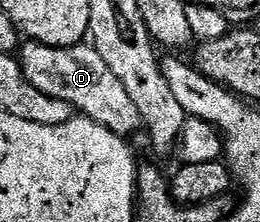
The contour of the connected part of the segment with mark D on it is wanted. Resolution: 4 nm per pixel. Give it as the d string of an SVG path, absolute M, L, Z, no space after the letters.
M35 41L25 44L19 48L18 58L22 73L26 73L26 81L30 81L34 89L46 93L51 99L66 101L84 119L98 121L98 125L110 129L115 135L132 137L136 130L141 130L142 120L134 101L130 101L130 93L126 93L122 81L110 73L110 65L102 61L95 47L51 47Z

